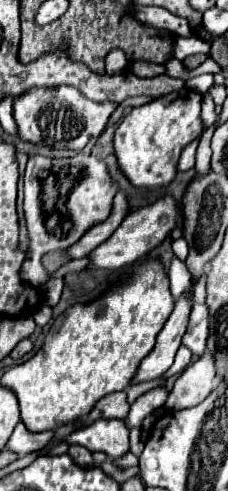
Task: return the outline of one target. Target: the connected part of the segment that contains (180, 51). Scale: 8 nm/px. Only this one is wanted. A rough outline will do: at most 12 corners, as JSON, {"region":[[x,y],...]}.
{"region":[[193,35],[178,36],[173,57],[183,61],[186,57],[207,53],[211,45]]}

